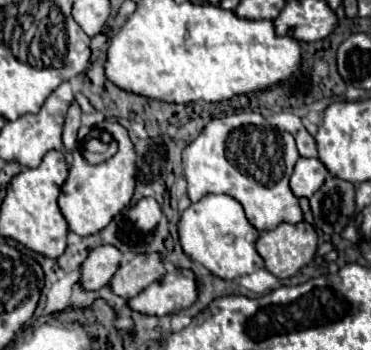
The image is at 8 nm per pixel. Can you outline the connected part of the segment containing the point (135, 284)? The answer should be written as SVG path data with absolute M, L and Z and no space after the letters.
M141 253L119 267L111 279L111 289L123 299L131 299L147 289L153 281L159 281L165 273L161 253Z

